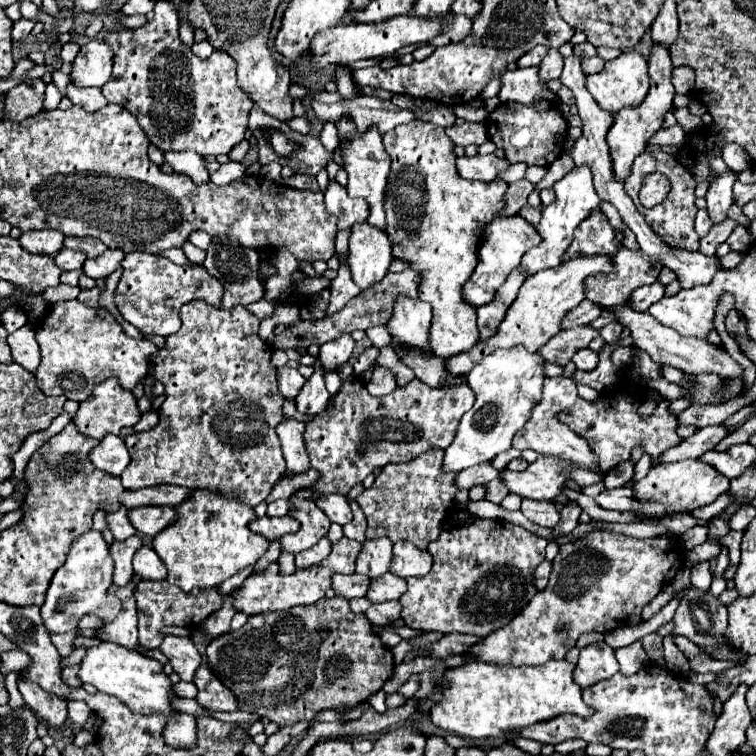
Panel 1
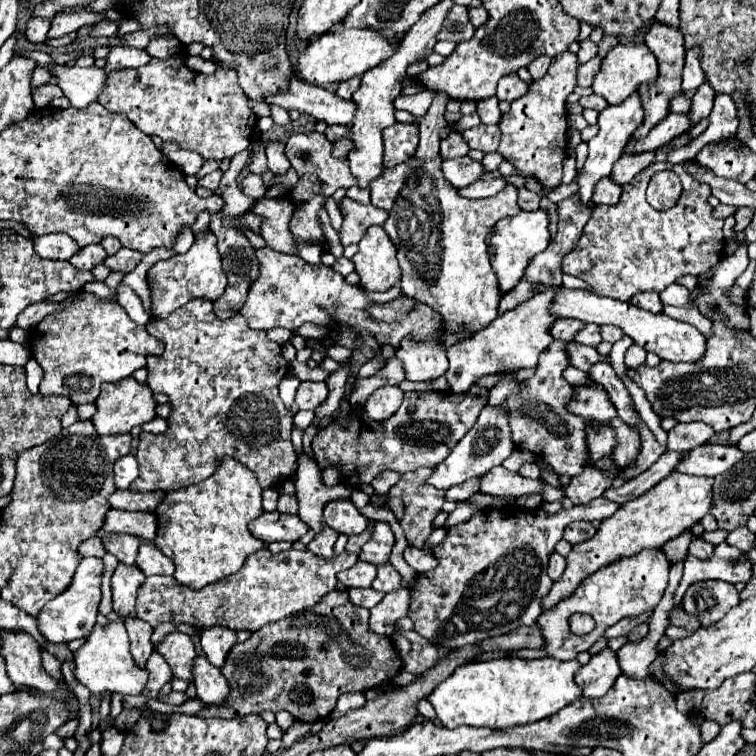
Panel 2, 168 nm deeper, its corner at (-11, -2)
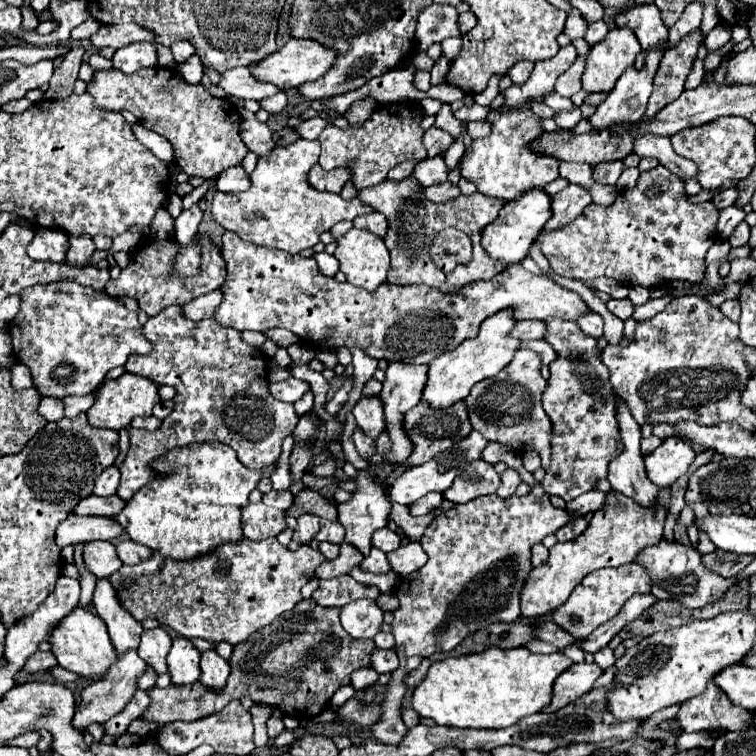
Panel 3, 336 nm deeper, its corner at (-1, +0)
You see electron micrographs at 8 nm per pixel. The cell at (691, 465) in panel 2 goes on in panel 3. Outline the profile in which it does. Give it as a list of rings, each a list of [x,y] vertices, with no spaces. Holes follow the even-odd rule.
[[[679,437],[663,441],[651,455],[645,457],[645,471],[657,487],[673,485],[683,477],[695,459],[693,447]]]

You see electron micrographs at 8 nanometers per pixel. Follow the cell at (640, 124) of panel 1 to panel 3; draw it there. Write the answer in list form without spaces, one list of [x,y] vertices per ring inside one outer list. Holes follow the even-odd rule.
[[[655,5],[631,7],[615,17],[617,27],[629,27],[643,47],[643,55],[649,53],[657,45],[665,45],[669,49],[667,27],[661,21],[661,13]]]

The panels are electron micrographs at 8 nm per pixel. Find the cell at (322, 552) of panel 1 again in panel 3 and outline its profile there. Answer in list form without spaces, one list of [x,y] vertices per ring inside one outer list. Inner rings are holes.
[[[303,513],[297,517],[297,521],[299,521],[299,527],[293,533],[293,541],[301,545],[309,545],[319,531],[319,517],[311,513]]]

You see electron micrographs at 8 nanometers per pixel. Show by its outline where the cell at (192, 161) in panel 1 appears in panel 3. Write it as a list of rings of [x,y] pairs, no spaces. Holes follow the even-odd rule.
[[[215,289],[207,295],[201,295],[197,299],[193,299],[191,303],[185,305],[185,317],[193,319],[193,321],[201,321],[201,319],[209,319],[215,315],[217,305],[221,305],[223,301],[223,291]]]

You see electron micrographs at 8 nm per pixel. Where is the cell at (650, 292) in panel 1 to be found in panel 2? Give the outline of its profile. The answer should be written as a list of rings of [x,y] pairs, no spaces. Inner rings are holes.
[[[649,291],[637,293],[635,297],[631,297],[629,303],[639,307],[639,309],[643,309],[643,311],[649,311],[649,313],[661,313],[663,311],[663,303],[659,301],[659,295],[657,293],[649,293]]]

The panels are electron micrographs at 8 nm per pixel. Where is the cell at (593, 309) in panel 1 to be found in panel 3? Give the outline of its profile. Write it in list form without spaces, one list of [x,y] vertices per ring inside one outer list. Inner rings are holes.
[[[519,321],[513,329],[513,337],[517,339],[545,339],[547,323],[543,321]]]

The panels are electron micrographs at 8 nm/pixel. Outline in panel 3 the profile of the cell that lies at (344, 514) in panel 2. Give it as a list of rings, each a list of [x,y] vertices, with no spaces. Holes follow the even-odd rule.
[[[321,519],[321,531],[317,533],[317,541],[331,541],[331,543],[343,543],[345,539],[345,527],[335,519]]]

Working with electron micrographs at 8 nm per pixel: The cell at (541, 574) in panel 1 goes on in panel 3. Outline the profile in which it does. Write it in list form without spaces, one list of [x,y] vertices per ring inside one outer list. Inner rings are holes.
[[[539,543],[539,545],[535,545],[533,547],[533,551],[531,551],[531,563],[535,565],[535,567],[539,567],[541,563],[545,563],[547,561],[547,557],[549,557],[549,549],[543,545],[543,543]]]

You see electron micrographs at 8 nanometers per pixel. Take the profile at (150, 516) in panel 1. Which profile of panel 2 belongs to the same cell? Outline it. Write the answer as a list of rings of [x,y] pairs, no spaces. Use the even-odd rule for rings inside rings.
[[[111,509],[105,515],[103,527],[95,531],[95,535],[105,537],[105,533],[127,533],[145,541],[153,541],[155,531],[157,531],[157,517],[153,513]]]

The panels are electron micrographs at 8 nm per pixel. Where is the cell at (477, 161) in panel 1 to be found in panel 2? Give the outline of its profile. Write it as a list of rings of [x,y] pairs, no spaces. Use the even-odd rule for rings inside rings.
[[[459,157],[459,159],[447,159],[441,163],[441,171],[443,171],[443,177],[449,185],[453,185],[455,189],[461,189],[461,187],[467,187],[471,185],[473,181],[481,179],[481,175],[485,173],[483,171],[483,165],[473,161],[471,157]]]

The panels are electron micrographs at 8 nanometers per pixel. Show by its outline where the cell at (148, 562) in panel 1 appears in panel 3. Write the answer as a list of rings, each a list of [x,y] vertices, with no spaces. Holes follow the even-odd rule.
[[[127,539],[117,545],[117,555],[125,565],[137,565],[141,561],[147,561],[153,555],[153,551],[149,551],[149,547],[145,547],[145,545],[139,545],[139,543]]]

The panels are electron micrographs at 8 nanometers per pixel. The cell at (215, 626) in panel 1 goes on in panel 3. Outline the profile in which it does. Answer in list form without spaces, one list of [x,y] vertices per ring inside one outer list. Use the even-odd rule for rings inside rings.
[[[213,649],[201,653],[201,683],[209,687],[223,687],[229,677],[229,663]]]

